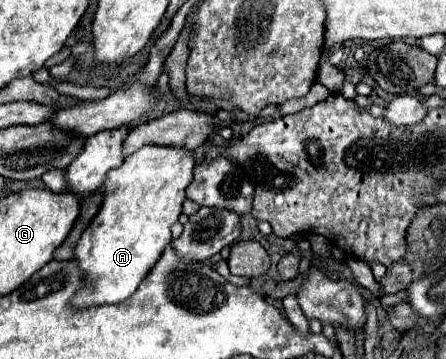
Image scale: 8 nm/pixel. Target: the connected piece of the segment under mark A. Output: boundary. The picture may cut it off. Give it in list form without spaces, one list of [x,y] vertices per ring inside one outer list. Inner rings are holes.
[[[145,145],[133,155],[129,155],[121,167],[107,173],[103,181],[103,203],[95,219],[83,231],[77,247],[75,247],[75,263],[83,275],[83,287],[77,295],[73,295],[73,307],[91,307],[101,303],[121,303],[135,289],[137,281],[143,281],[151,267],[159,261],[163,249],[171,243],[171,225],[181,215],[181,203],[185,201],[185,189],[193,181],[195,159],[191,151],[177,147],[157,147]]]

